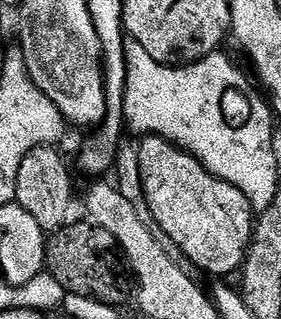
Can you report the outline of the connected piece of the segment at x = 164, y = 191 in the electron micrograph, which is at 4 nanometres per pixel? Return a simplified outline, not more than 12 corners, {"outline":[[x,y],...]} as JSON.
{"outline":[[165,137],[136,153],[156,220],[204,273],[241,268],[254,210]]}

